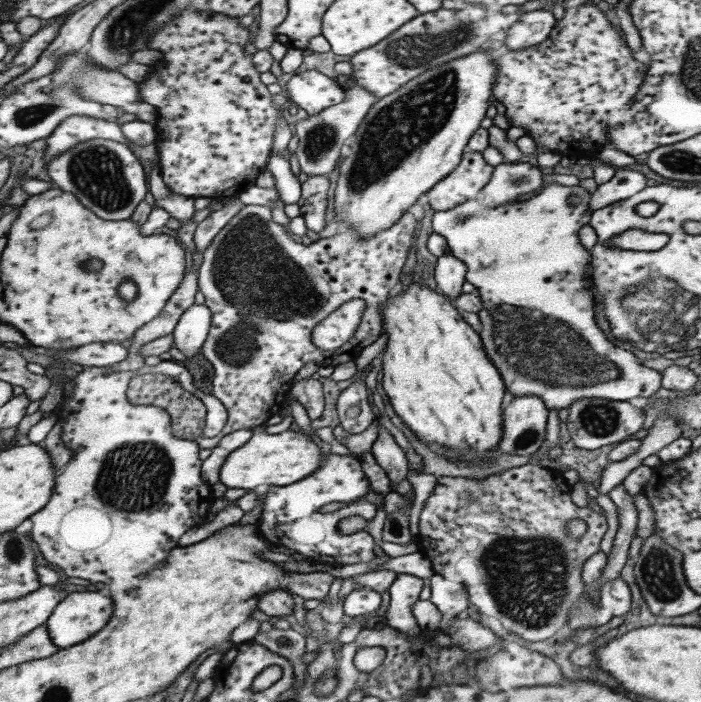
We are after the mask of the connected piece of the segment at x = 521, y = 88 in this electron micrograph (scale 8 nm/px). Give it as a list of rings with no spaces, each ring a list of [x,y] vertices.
[[[589,2],[580,3],[575,7],[564,8],[563,16],[560,20],[556,20],[552,29],[549,31],[547,38],[542,40],[539,44],[534,44],[530,47],[525,47],[516,50],[502,49],[494,56],[494,67],[496,68],[496,75],[494,78],[494,83],[492,84],[492,96],[493,99],[501,102],[504,111],[504,117],[506,118],[508,127],[520,126],[524,128],[524,135],[531,138],[535,143],[535,150],[532,152],[528,160],[534,161],[538,154],[542,152],[556,152],[560,156],[570,156],[576,160],[582,160],[582,158],[593,157],[594,154],[601,150],[605,145],[608,144],[608,138],[606,135],[606,130],[613,124],[625,124],[625,110],[627,104],[631,104],[633,97],[637,94],[639,86],[641,86],[641,80],[643,80],[643,74],[645,74],[645,68],[648,67],[647,63],[643,63],[638,57],[633,56],[631,49],[625,44],[624,38],[617,31],[616,28],[611,26],[611,23],[607,20],[604,12],[599,10],[595,4]]]

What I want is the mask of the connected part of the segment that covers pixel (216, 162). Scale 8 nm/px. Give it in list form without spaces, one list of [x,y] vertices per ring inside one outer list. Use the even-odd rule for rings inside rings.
[[[187,9],[180,15],[170,18],[164,22],[149,38],[148,48],[161,52],[161,60],[158,64],[152,65],[152,72],[148,77],[138,82],[138,96],[143,102],[148,102],[156,108],[156,119],[154,122],[156,137],[152,142],[158,156],[158,168],[160,170],[161,180],[169,189],[170,193],[185,197],[202,198],[237,198],[241,192],[249,189],[255,182],[257,176],[266,170],[267,159],[271,155],[273,144],[273,133],[275,132],[275,123],[280,116],[280,111],[272,103],[269,91],[266,85],[259,81],[259,73],[253,66],[252,54],[245,51],[245,46],[249,43],[249,30],[240,25],[239,18],[228,17],[219,13],[210,13],[207,11],[194,11]]]

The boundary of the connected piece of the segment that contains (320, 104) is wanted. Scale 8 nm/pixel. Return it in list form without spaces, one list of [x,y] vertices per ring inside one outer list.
[[[318,70],[295,72],[285,77],[281,83],[290,102],[308,116],[341,102],[344,97],[344,88]]]

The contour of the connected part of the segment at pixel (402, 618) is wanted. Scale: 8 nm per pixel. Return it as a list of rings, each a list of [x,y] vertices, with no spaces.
[[[397,573],[388,589],[389,603],[383,616],[392,629],[415,636],[422,629],[417,626],[410,606],[418,599],[423,582],[422,578],[411,574]]]

